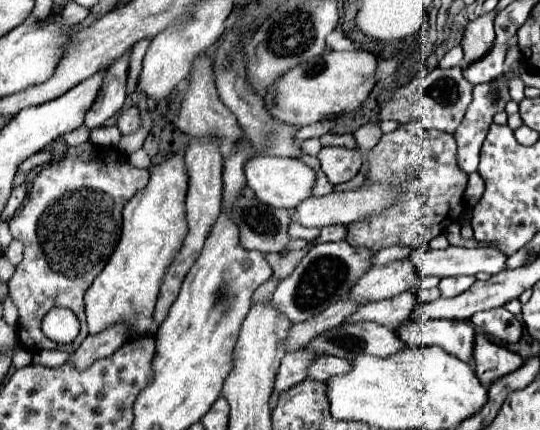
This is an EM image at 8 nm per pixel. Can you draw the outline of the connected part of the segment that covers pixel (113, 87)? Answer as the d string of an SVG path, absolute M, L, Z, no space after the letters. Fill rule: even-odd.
M128 53L124 57L120 57L120 61L116 61L112 65L112 69L106 71L102 87L96 95L96 101L92 103L90 111L84 117L84 127L88 131L94 131L94 129L106 125L106 121L122 109L124 99L126 99L126 93L124 93L126 71L128 71Z

